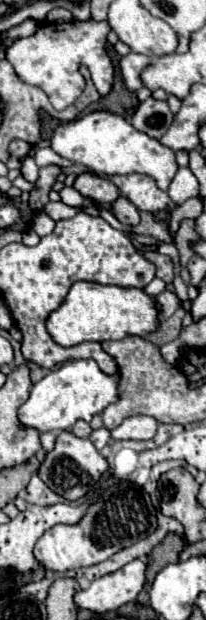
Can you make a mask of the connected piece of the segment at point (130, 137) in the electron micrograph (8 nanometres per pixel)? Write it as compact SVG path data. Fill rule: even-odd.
M92 112L78 120L60 124L50 138L50 146L56 154L70 162L80 162L94 170L96 174L146 174L156 180L162 190L168 190L178 164L174 152L162 146L158 140L150 138L144 132L138 132L122 116L110 112Z

